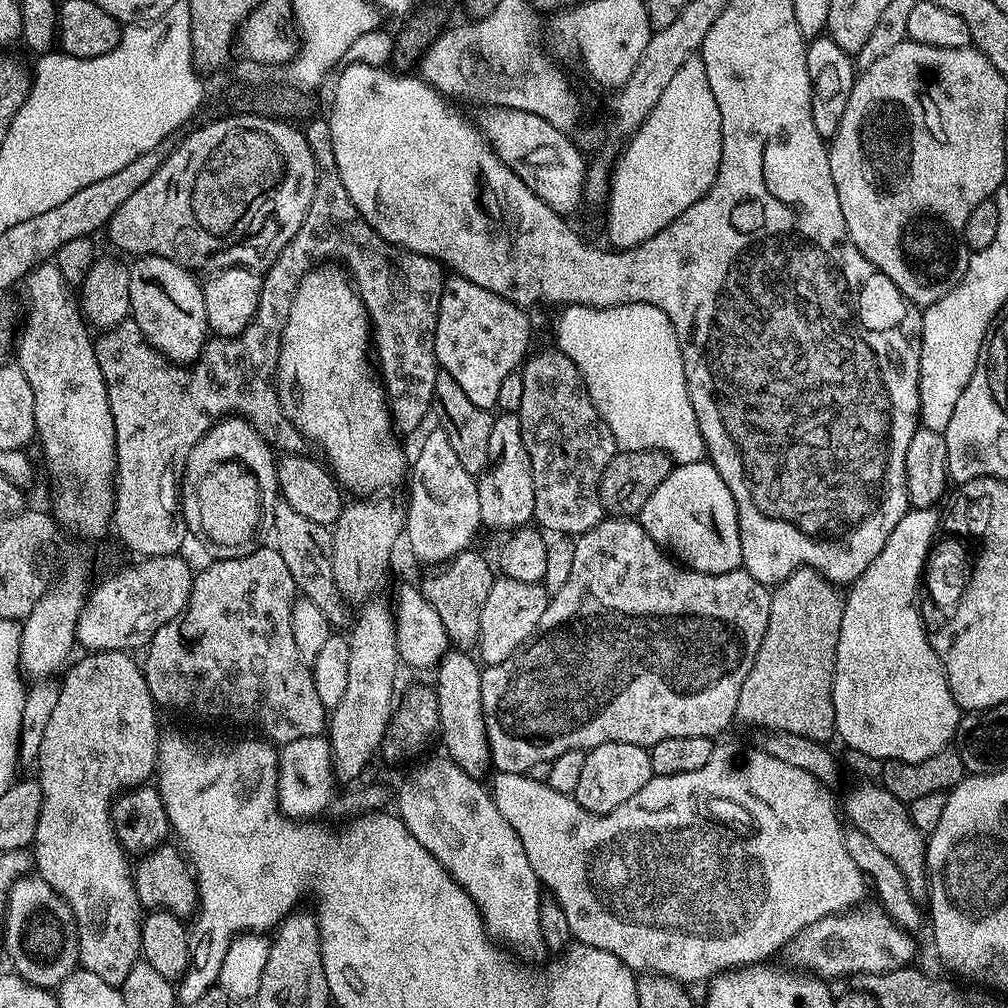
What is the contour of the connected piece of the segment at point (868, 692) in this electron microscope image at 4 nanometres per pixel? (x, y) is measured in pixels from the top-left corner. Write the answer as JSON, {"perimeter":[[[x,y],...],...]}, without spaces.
{"perimeter":[[[912,508],[902,522],[894,526],[878,558],[874,558],[864,573],[852,581],[844,596],[842,630],[832,683],[836,736],[844,739],[849,749],[883,761],[922,762],[949,747],[953,743],[956,727],[960,725],[962,710],[950,694],[944,661],[941,653],[932,649],[934,644],[924,629],[918,607],[918,589],[922,584],[924,564],[928,561],[928,549],[937,535],[939,522],[939,511]]]}

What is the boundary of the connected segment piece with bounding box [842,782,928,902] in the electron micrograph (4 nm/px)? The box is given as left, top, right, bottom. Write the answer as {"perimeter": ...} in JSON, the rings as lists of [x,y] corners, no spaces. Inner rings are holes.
{"perimeter":[[[860,782],[857,788],[852,788],[848,792],[848,797],[842,800],[842,812],[846,817],[847,823],[851,825],[855,831],[866,834],[874,845],[882,850],[886,857],[894,862],[894,866],[898,866],[898,870],[902,870],[902,878],[906,878],[906,886],[910,886],[910,894],[918,901],[923,901],[928,894],[928,871],[926,870],[926,858],[924,850],[926,847],[925,833],[920,832],[911,820],[908,818],[908,805],[903,804],[898,798],[894,798],[894,794],[890,794],[884,788],[880,787],[876,782]]]}

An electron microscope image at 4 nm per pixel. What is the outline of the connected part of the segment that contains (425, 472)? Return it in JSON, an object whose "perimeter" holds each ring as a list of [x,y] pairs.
{"perimeter":[[[436,426],[433,432],[428,432],[424,436],[424,441],[420,444],[420,453],[416,456],[416,461],[410,464],[410,480],[412,476],[412,494],[406,504],[406,544],[412,547],[412,552],[420,560],[425,560],[428,566],[439,566],[457,556],[460,552],[469,547],[468,544],[476,536],[476,531],[481,531],[480,511],[478,510],[478,480],[477,477],[466,474],[466,469],[462,467],[462,461],[458,459],[458,454],[454,454],[454,446],[450,446],[450,438],[444,433],[443,427]]]}

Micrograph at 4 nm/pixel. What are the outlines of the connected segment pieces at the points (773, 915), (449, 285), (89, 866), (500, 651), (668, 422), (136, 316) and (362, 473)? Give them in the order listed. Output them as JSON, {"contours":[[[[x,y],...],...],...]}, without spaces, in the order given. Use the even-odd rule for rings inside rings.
{"contours":[[[[717,743],[710,754],[710,762],[706,762],[702,770],[693,770],[690,774],[653,775],[650,782],[646,782],[646,786],[634,794],[634,798],[626,798],[622,806],[601,816],[585,810],[575,795],[558,794],[558,790],[551,788],[548,783],[534,781],[526,774],[493,771],[491,776],[490,791],[494,806],[498,806],[498,810],[502,810],[502,818],[514,826],[514,834],[518,834],[518,842],[522,842],[522,850],[526,850],[526,859],[530,861],[534,874],[547,895],[562,908],[562,914],[566,914],[573,941],[606,950],[606,954],[614,954],[614,958],[618,958],[636,974],[665,976],[670,980],[679,980],[685,986],[693,986],[699,980],[711,981],[721,972],[767,961],[767,956],[775,952],[777,955],[792,936],[810,926],[810,922],[855,909],[859,905],[856,903],[864,896],[866,877],[854,864],[854,859],[850,858],[838,800],[828,793],[831,791],[825,785],[806,774],[806,770],[797,770],[795,766],[781,762],[779,758],[766,754],[760,746],[747,748],[744,744]]],[[[452,274],[445,279],[434,338],[436,362],[443,372],[450,374],[450,378],[458,382],[458,386],[462,386],[466,398],[470,398],[474,406],[495,409],[498,389],[502,387],[506,374],[517,371],[529,355],[528,315],[529,313],[519,304],[511,304],[509,300],[503,300],[501,296],[482,286],[474,286],[474,282],[466,278]]],[[[92,652],[91,654],[84,654],[84,657],[76,665],[73,663],[63,673],[63,676],[65,675],[64,681],[59,681],[58,684],[60,690],[58,702],[54,706],[54,714],[50,714],[50,722],[46,722],[46,731],[42,734],[42,747],[39,748],[38,754],[36,755],[35,767],[37,769],[40,768],[38,779],[40,789],[44,795],[44,801],[42,802],[42,810],[38,818],[38,830],[34,834],[30,845],[30,853],[32,852],[33,858],[36,859],[35,871],[72,907],[72,913],[78,926],[80,964],[82,965],[83,971],[98,974],[98,978],[102,978],[102,982],[117,986],[126,982],[126,974],[130,974],[130,970],[141,959],[140,926],[142,923],[142,905],[136,893],[133,865],[130,863],[123,846],[118,842],[116,832],[112,829],[110,805],[123,790],[143,785],[145,782],[151,781],[148,780],[151,776],[153,779],[154,773],[158,768],[160,741],[162,739],[162,731],[160,732],[159,726],[156,725],[158,705],[152,700],[150,690],[146,686],[143,667],[137,661],[135,664],[131,660],[132,658],[127,652]]],[[[505,576],[493,579],[490,595],[482,605],[482,622],[478,622],[476,648],[479,659],[485,665],[501,664],[513,656],[531,636],[536,635],[536,627],[542,622],[542,614],[546,614],[549,599],[543,583],[514,582],[514,578]]],[[[623,304],[617,308],[605,308],[599,315],[592,310],[576,315],[580,316],[564,316],[557,322],[555,347],[566,354],[574,366],[578,366],[598,414],[612,431],[617,449],[626,452],[664,452],[676,462],[704,460],[704,439],[694,406],[688,397],[686,370],[680,362],[678,334],[674,334],[674,326],[664,311],[649,304]]],[[[161,256],[139,257],[129,267],[128,273],[130,274],[131,319],[136,321],[136,325],[140,327],[142,334],[150,341],[152,347],[162,353],[167,360],[185,366],[191,364],[192,361],[200,357],[200,351],[203,350],[210,336],[206,322],[206,302],[204,301],[204,289],[201,281],[199,279],[196,281],[192,277],[195,275],[189,269]]],[[[336,266],[310,272],[296,291],[290,318],[286,318],[276,367],[276,390],[280,393],[280,405],[286,418],[298,426],[309,442],[324,451],[323,459],[332,475],[347,491],[349,488],[356,492],[352,494],[376,494],[388,490],[391,484],[406,476],[404,452],[392,438],[394,425],[386,393],[379,379],[372,380],[374,368],[368,365],[368,356],[370,360],[370,325],[364,304],[349,277]]]]}

